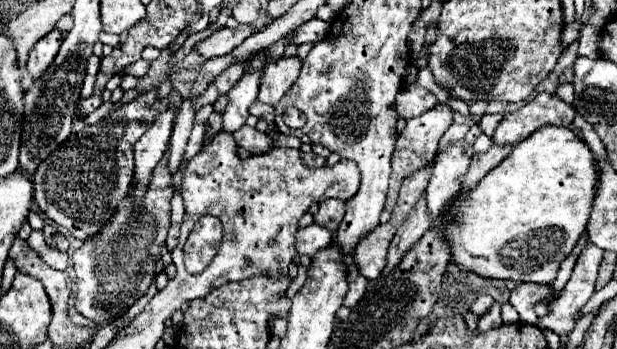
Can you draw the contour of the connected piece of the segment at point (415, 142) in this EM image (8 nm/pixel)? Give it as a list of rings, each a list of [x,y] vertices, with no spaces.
[[[439,102],[437,108],[427,110],[425,114],[407,120],[407,126],[403,128],[403,132],[401,132],[399,138],[397,138],[395,152],[393,152],[393,160],[391,160],[393,172],[391,172],[389,192],[387,192],[387,204],[385,204],[385,208],[387,208],[389,212],[395,208],[401,182],[403,182],[409,174],[425,168],[425,166],[435,158],[437,148],[439,148],[439,140],[441,140],[441,136],[445,134],[445,130],[447,130],[451,124],[453,124],[453,110],[451,110],[451,104],[449,104],[449,102]]]

